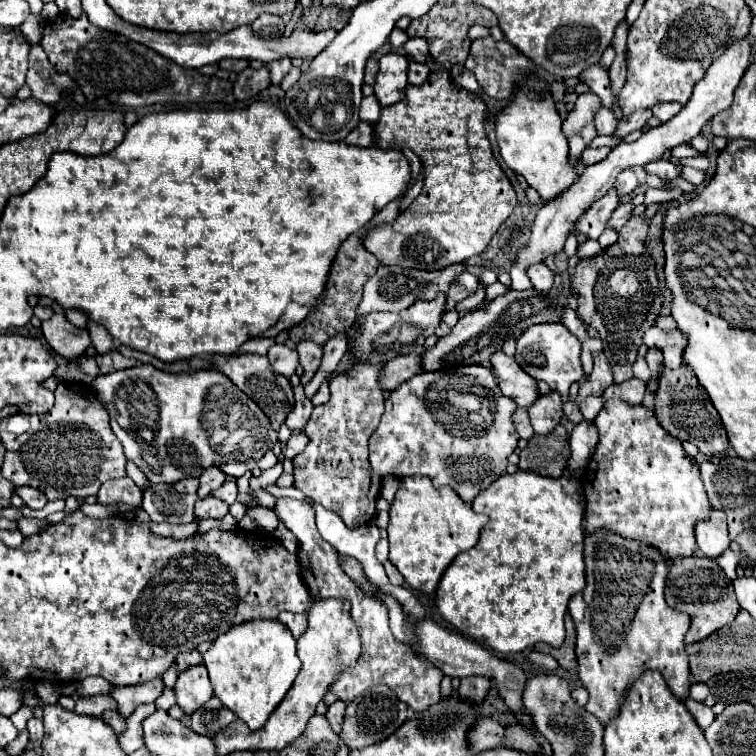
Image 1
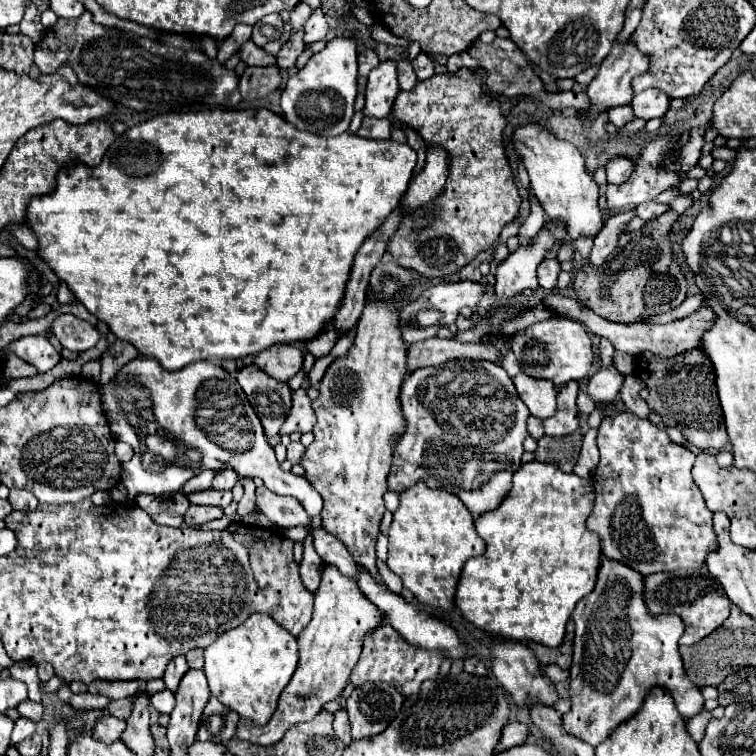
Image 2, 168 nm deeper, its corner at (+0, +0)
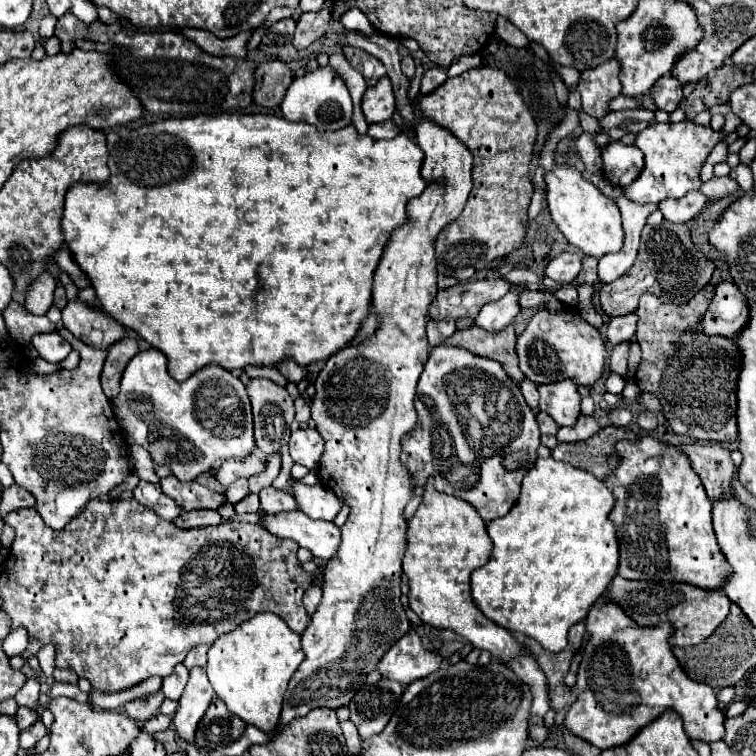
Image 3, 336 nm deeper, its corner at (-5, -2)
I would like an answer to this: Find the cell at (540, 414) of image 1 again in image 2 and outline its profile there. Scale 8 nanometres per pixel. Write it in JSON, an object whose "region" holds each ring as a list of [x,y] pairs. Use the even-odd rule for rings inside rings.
{"region":[[[570,381],[558,393],[558,411],[556,411],[556,415],[544,421],[546,435],[550,435],[550,437],[570,435],[580,427],[580,417],[578,417],[578,409],[576,409],[576,397],[578,397],[578,383]]]}

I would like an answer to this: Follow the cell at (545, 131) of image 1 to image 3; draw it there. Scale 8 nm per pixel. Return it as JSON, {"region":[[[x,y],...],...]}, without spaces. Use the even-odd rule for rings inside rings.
{"region":[[[553,165],[553,169],[545,173],[545,199],[557,229],[571,245],[579,247],[585,255],[599,259],[607,253],[615,253],[621,249],[623,229],[619,207],[609,197],[605,197],[593,183],[583,179],[579,169],[571,165]]]}

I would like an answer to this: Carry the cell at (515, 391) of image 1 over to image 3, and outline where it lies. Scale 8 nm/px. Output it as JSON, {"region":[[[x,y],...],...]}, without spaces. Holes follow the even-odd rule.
{"region":[[[565,379],[561,383],[537,385],[539,391],[539,411],[547,413],[557,421],[557,425],[573,425],[579,417],[581,397],[577,393],[577,383]]]}

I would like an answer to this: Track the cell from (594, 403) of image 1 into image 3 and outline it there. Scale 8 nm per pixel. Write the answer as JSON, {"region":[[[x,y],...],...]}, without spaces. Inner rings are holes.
{"region":[[[629,341],[617,345],[611,353],[611,363],[609,369],[611,373],[617,373],[619,377],[623,377],[625,381],[629,381],[629,367],[627,367],[627,351],[629,351]]]}

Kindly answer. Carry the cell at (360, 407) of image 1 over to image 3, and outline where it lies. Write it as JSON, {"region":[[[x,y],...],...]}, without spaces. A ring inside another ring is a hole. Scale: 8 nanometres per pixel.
{"region":[[[427,119],[415,125],[417,145],[423,149],[425,159],[421,175],[427,181],[427,189],[407,203],[407,223],[393,229],[389,243],[381,255],[373,277],[371,311],[377,315],[379,327],[361,345],[351,345],[335,355],[331,355],[325,367],[315,379],[317,395],[311,405],[311,417],[317,423],[317,431],[325,441],[325,451],[321,455],[317,477],[325,483],[343,505],[347,505],[349,517],[341,527],[343,543],[337,555],[323,569],[323,599],[311,617],[309,627],[303,631],[303,651],[305,659],[289,681],[283,711],[279,717],[281,727],[285,727],[295,717],[305,717],[317,707],[339,709],[351,701],[355,691],[363,685],[367,673],[371,673],[381,659],[381,655],[401,637],[409,633],[409,619],[401,605],[401,559],[405,551],[405,519],[403,509],[413,497],[413,485],[407,469],[401,465],[401,439],[415,427],[417,415],[413,407],[415,387],[419,375],[429,357],[429,343],[425,335],[425,315],[429,303],[437,295],[437,273],[435,273],[435,251],[433,241],[437,233],[455,221],[469,197],[473,187],[471,169],[473,155],[459,143],[447,129],[431,123]]]}

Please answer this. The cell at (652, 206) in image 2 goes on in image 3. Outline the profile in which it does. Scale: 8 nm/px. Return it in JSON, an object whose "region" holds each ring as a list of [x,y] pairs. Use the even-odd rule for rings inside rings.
{"region":[[[691,191],[689,195],[681,197],[681,199],[663,199],[659,203],[661,213],[667,221],[671,223],[685,223],[689,219],[693,219],[707,203],[707,197],[701,195],[699,191]]]}

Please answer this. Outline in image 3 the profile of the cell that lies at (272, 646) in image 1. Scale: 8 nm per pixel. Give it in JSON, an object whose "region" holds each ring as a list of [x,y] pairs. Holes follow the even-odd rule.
{"region":[[[257,613],[249,621],[241,623],[235,631],[221,635],[209,647],[207,655],[209,661],[205,671],[217,697],[221,697],[227,709],[265,733],[273,731],[281,713],[287,683],[303,661],[301,637],[277,615]]]}

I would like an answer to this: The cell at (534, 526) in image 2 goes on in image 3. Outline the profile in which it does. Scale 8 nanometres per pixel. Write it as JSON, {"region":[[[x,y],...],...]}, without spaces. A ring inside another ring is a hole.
{"region":[[[539,457],[523,479],[521,495],[513,511],[487,525],[487,533],[495,547],[491,559],[471,573],[471,595],[475,605],[493,623],[537,639],[547,651],[559,653],[565,649],[569,627],[585,619],[589,607],[607,591],[617,573],[619,547],[615,527],[607,517],[613,505],[615,499],[611,491],[589,471],[551,457]]]}

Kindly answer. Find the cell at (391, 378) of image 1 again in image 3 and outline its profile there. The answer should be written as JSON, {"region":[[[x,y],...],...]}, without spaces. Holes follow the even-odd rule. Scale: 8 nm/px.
{"region":[[[473,325],[461,331],[455,331],[449,339],[445,339],[441,345],[453,345],[453,347],[465,347],[473,355],[483,355],[487,359],[499,361],[507,375],[515,379],[517,383],[523,379],[523,373],[517,363],[517,353],[515,353],[515,333],[513,327],[505,327],[497,333],[491,331],[481,331],[481,327]]]}

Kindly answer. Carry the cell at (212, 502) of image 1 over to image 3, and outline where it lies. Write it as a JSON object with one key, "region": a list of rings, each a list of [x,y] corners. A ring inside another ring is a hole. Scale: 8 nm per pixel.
{"region":[[[189,511],[181,513],[175,521],[181,529],[193,529],[193,527],[207,527],[207,525],[219,525],[223,523],[223,517],[217,511]]]}

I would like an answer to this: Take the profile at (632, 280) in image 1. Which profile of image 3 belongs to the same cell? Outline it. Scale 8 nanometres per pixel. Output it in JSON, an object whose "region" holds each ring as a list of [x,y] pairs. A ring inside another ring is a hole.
{"region":[[[663,221],[661,225],[655,225],[655,227],[645,225],[641,233],[641,247],[639,247],[633,267],[627,269],[613,283],[601,285],[599,303],[605,315],[609,317],[635,313],[639,299],[641,295],[645,295],[645,291],[659,295],[659,297],[667,297],[669,303],[683,305],[709,283],[713,269],[715,265],[701,251],[697,251],[695,245],[691,243],[687,225],[681,225],[681,223],[675,225],[669,221]]]}

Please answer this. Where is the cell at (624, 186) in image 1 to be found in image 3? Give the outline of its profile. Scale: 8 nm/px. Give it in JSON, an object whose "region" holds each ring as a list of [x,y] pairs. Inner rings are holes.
{"region":[[[609,141],[603,155],[605,177],[619,187],[625,187],[637,179],[643,169],[643,153],[633,145],[623,145],[619,141]]]}

